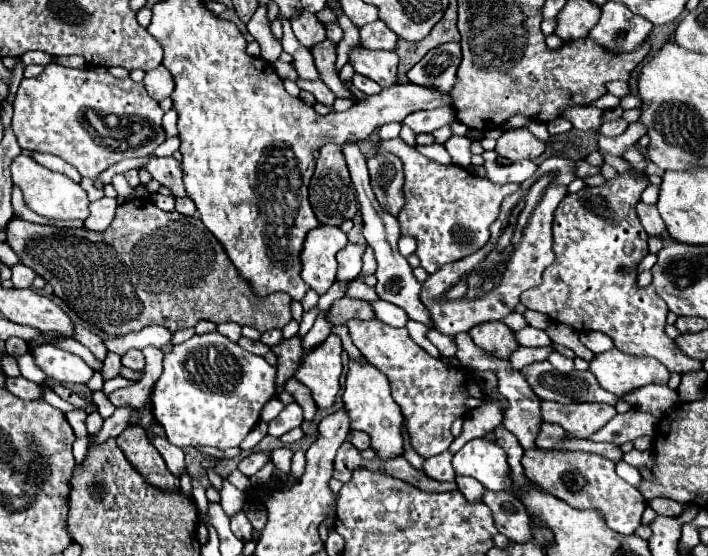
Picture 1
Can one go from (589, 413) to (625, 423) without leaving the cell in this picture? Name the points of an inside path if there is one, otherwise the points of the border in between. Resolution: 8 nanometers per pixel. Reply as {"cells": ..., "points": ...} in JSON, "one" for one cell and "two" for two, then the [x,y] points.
{"cells":"two","points":[[587,439],[589,436],[592,436],[595,432],[601,430],[601,428],[603,428],[605,424],[608,424],[615,417],[615,414],[618,414]]}

